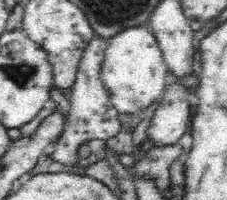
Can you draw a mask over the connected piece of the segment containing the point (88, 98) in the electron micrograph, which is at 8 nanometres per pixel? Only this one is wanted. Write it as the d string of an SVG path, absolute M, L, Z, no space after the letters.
M94 35L87 43L81 55L80 65L75 77L74 85L70 92L70 109L62 135L57 139L54 153L50 155L54 161L61 163L74 163L74 153L85 140L108 140L120 133L121 121L119 111L114 107L108 90L102 81L102 69L104 66L106 50L109 38L102 35Z

